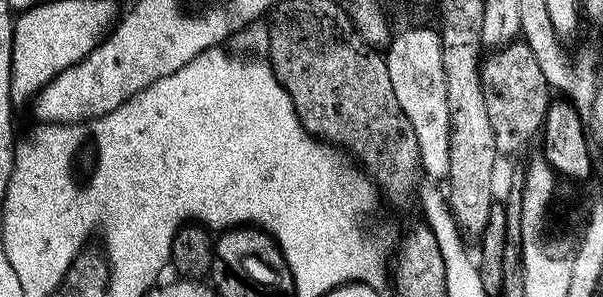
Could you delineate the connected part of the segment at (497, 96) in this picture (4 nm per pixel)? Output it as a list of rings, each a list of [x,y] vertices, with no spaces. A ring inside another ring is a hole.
[[[514,42],[485,57],[480,69],[484,105],[494,129],[499,155],[520,151],[543,129],[545,116],[552,103],[552,89],[543,75],[529,46]]]

